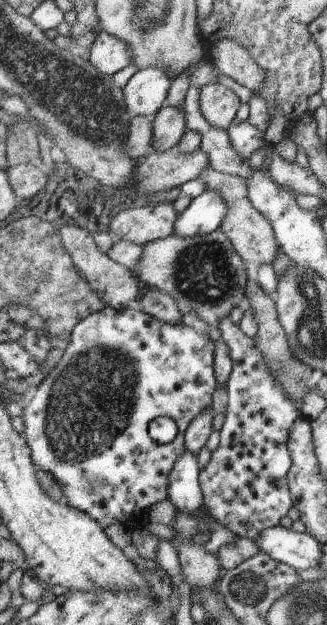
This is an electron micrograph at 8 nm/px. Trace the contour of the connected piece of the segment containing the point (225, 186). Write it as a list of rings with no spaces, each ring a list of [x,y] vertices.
[[[212,166],[201,173],[208,189],[217,191],[228,204],[228,211],[221,225],[221,230],[233,244],[233,248],[240,254],[246,264],[253,263],[258,268],[262,264],[270,264],[278,256],[279,245],[273,231],[273,225],[257,208],[254,208],[253,202],[249,198],[249,189],[246,186],[246,180],[238,176],[228,175],[213,170]]]

